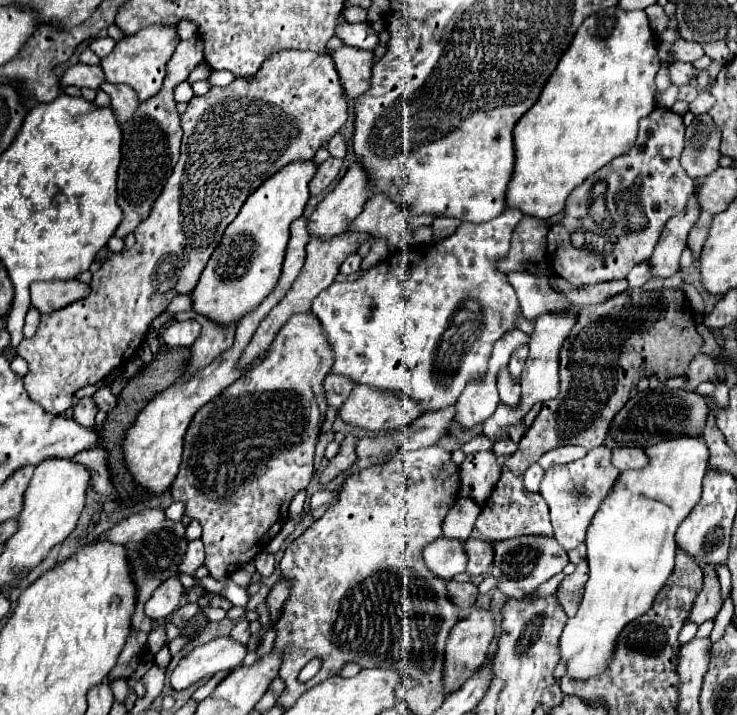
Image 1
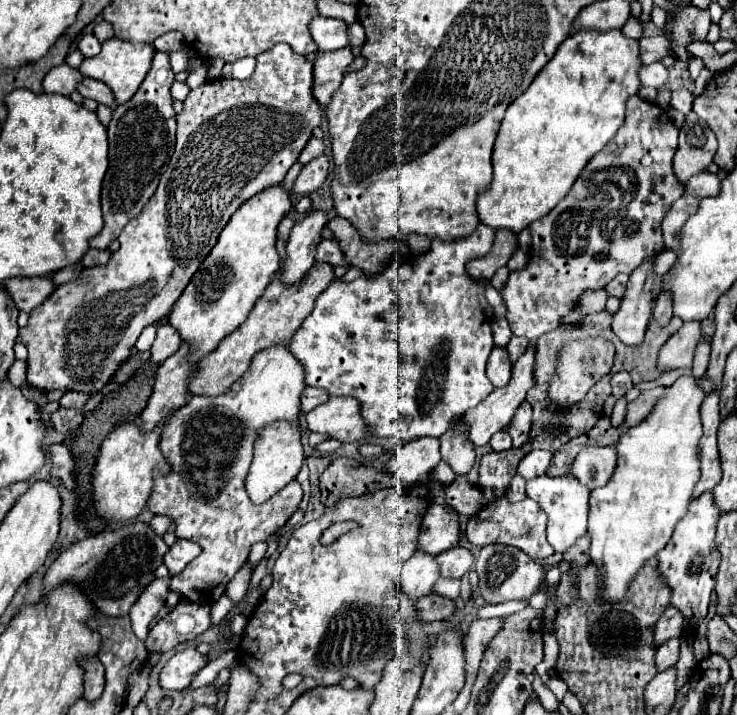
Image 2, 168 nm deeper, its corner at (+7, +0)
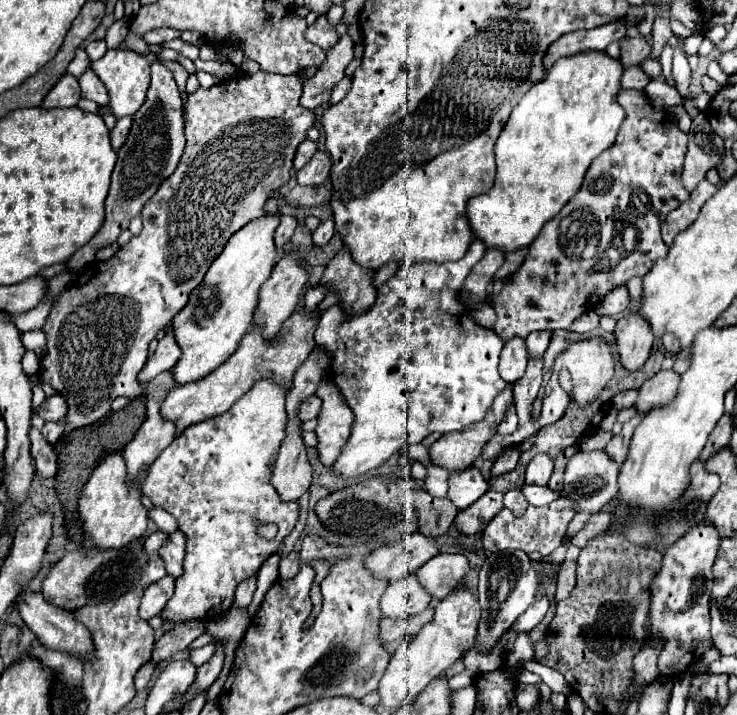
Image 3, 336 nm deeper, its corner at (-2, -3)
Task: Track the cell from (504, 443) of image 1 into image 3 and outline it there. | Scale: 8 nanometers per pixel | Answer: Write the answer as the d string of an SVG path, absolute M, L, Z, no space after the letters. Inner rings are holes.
M511 406L509 410L507 410L507 416L505 416L505 420L499 424L499 434L501 436L511 436L513 432L517 430L517 414L515 414L515 408Z

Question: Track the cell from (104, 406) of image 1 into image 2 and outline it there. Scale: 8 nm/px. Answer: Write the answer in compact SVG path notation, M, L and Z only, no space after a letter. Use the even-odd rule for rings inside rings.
M66 391L62 397L60 397L60 407L74 407L74 409L84 409L86 401L90 399L90 395L86 393L76 393L76 391Z

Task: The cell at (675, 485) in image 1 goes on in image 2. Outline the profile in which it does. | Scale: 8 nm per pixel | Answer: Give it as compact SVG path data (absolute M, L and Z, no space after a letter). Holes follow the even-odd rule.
M694 375L678 377L658 399L650 415L636 427L630 427L616 443L616 471L604 487L590 491L588 533L592 537L590 559L598 565L602 595L620 601L626 583L638 573L646 559L670 541L672 531L688 511L692 489L700 477L698 441L702 437L700 405L706 391Z

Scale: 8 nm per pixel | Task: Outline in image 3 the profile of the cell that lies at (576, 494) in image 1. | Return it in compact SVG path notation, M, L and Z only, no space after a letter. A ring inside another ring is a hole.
M529 484L523 486L523 494L529 500L529 504L535 504L535 506L549 504L549 502L559 500L563 496L563 492L555 492L549 486L529 486Z

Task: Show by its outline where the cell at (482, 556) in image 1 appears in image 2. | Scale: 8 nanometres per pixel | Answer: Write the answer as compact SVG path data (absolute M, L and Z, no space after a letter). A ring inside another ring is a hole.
M460 545L438 553L434 559L440 565L440 575L448 579L462 579L462 575L466 575L474 563L472 553Z

